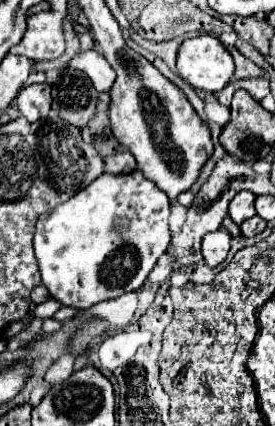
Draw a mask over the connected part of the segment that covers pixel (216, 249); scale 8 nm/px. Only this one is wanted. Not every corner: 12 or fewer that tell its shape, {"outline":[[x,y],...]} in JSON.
{"outline":[[225,228],[203,236],[201,252],[207,266],[227,258],[231,236]]}

